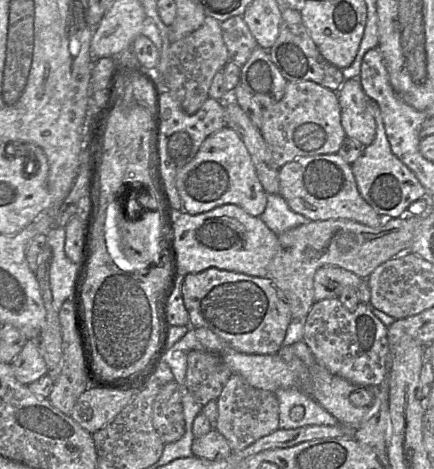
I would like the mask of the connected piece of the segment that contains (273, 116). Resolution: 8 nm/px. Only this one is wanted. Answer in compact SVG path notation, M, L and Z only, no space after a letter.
M288 81L283 98L262 109L260 131L279 169L298 157L336 154L346 138L337 91L316 82Z

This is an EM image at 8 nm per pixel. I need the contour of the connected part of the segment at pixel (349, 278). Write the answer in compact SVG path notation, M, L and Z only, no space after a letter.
M338 266L319 268L313 281L314 299L337 298L346 288L357 289L364 279Z

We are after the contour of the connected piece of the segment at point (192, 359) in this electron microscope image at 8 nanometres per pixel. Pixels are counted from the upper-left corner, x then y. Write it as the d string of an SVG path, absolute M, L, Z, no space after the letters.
M208 350L188 353L186 387L191 397L203 406L219 397L232 374L216 353Z

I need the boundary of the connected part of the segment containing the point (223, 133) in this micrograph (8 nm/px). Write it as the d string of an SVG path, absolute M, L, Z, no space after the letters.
M228 126L204 140L193 159L178 171L176 187L182 209L191 215L234 204L250 215L260 217L267 204L267 193L258 179L249 151L237 132Z

